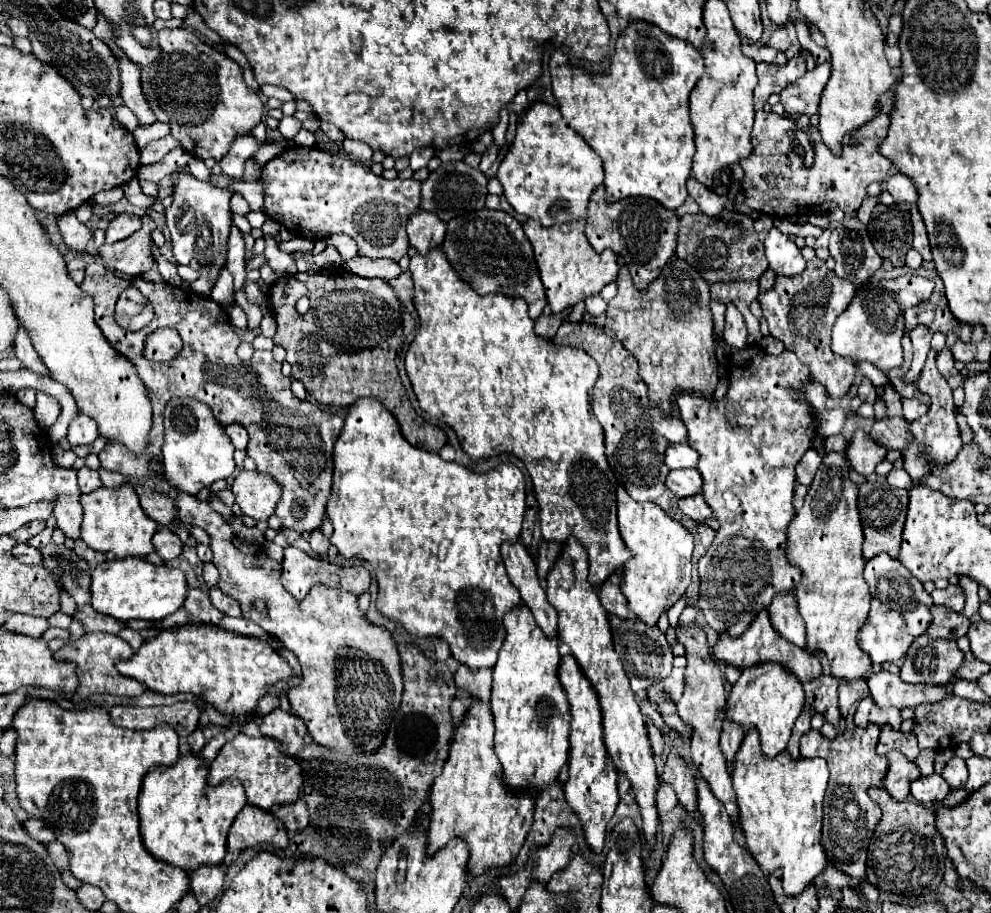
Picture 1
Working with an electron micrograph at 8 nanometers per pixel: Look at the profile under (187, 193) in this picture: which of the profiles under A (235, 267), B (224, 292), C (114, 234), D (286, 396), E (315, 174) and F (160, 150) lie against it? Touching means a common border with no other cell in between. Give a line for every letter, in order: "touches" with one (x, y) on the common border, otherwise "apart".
A: touches (229, 246)
B: touches (216, 281)
C: apart
D: touches (199, 293)
E: touches (263, 192)
F: apart

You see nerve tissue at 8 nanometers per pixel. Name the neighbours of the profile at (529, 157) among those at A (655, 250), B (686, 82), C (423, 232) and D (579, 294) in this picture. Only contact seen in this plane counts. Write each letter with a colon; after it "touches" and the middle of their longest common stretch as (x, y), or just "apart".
A: touches (590, 201)
B: touches (591, 149)
C: apart
D: touches (553, 224)

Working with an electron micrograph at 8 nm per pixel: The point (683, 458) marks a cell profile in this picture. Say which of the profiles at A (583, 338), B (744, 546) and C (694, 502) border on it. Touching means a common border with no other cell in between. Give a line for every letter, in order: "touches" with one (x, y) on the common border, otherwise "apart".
A: touches (666, 449)
B: touches (695, 451)
C: apart

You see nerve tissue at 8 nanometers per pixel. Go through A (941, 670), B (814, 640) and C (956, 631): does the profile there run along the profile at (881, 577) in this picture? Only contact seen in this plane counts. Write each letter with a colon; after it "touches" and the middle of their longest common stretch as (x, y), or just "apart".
A: touches (914, 641)
B: touches (867, 614)
C: touches (931, 618)

